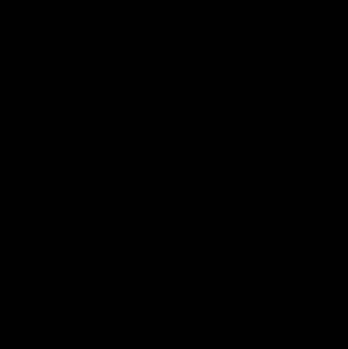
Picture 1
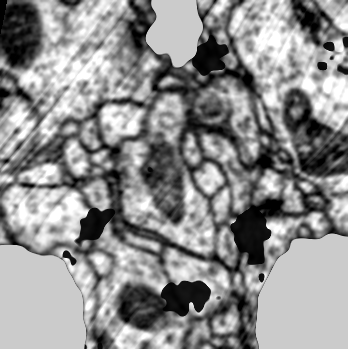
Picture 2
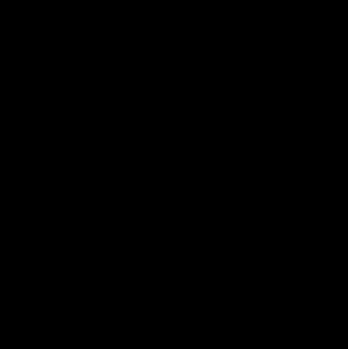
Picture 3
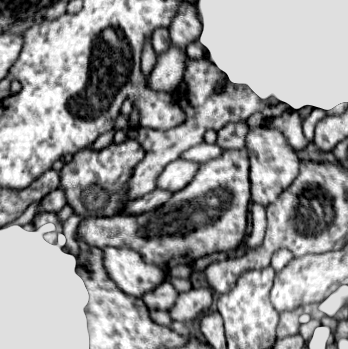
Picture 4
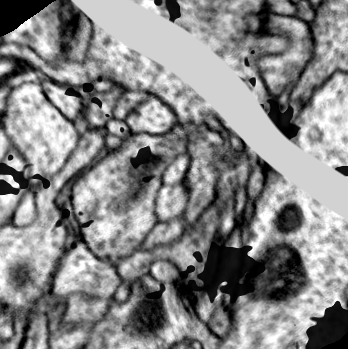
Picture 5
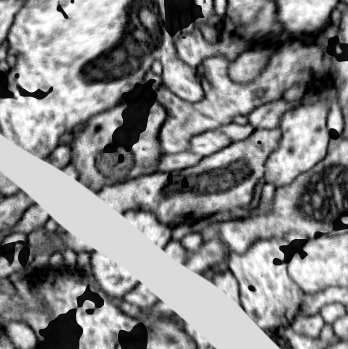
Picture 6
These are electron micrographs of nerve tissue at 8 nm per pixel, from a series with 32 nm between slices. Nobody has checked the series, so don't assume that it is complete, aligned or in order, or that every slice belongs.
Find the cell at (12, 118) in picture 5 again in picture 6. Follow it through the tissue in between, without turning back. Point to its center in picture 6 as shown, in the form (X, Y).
(269, 295)

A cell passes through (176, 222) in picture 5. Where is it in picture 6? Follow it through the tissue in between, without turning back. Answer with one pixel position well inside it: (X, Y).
(237, 132)

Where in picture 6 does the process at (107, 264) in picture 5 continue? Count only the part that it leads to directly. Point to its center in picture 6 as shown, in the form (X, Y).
(304, 142)

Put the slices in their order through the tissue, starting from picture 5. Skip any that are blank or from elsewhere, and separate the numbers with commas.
5, 2, 4, 6

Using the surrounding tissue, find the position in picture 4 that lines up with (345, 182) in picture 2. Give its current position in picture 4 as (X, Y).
(132, 23)

